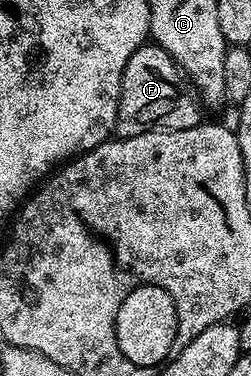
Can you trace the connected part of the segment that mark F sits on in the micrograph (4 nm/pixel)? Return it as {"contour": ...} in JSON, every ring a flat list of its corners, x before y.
{"contour":[[145,43,130,55,130,63,126,63,126,71,122,71,122,91,118,103,115,132,122,137,133,137,149,133,151,129,185,129,201,124,200,109,202,102,194,92,189,80,180,72,180,66,161,45]]}

